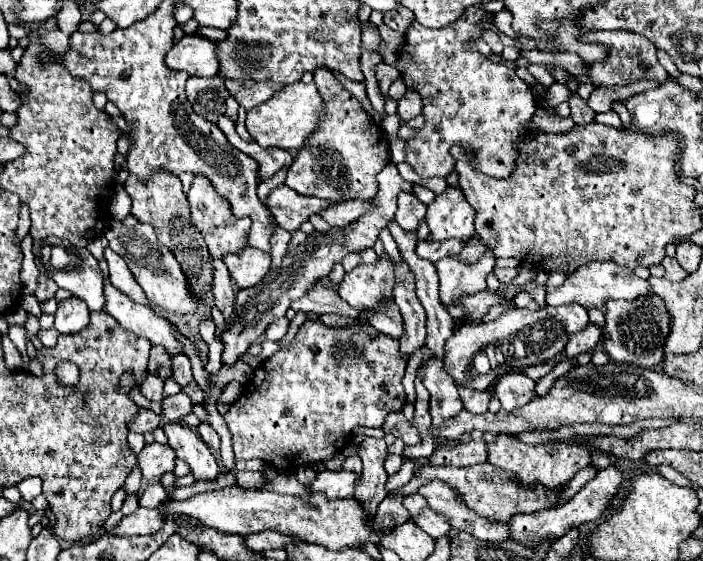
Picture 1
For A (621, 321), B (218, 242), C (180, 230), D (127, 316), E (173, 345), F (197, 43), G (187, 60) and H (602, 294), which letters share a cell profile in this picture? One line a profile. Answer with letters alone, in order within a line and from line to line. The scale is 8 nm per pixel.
A
B
C
D E
F G
H

